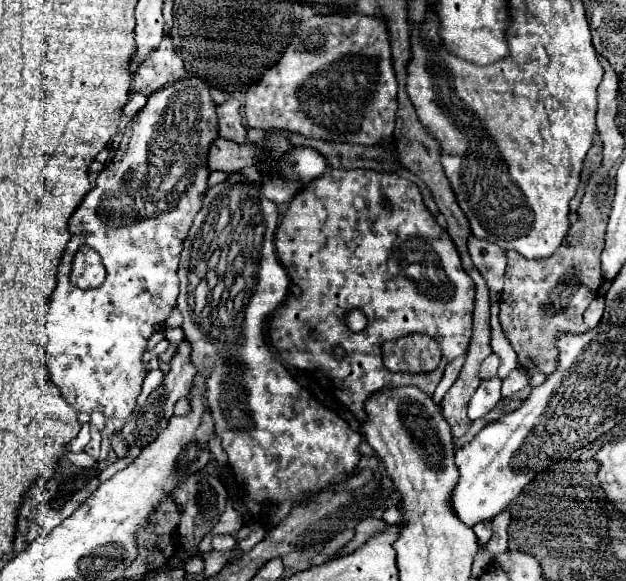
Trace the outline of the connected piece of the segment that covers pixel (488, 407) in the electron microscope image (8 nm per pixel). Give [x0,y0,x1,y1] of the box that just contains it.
[468,379,500,421]

